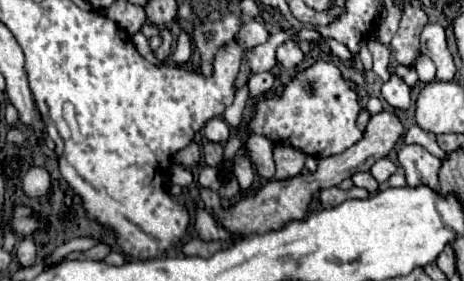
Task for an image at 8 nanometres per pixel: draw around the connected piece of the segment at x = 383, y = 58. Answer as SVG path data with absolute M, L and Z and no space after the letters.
M375 38L369 39L367 41L367 47L372 53L372 70L382 79L384 83L387 82L390 77L388 65L392 54L391 47L379 43L379 41Z

